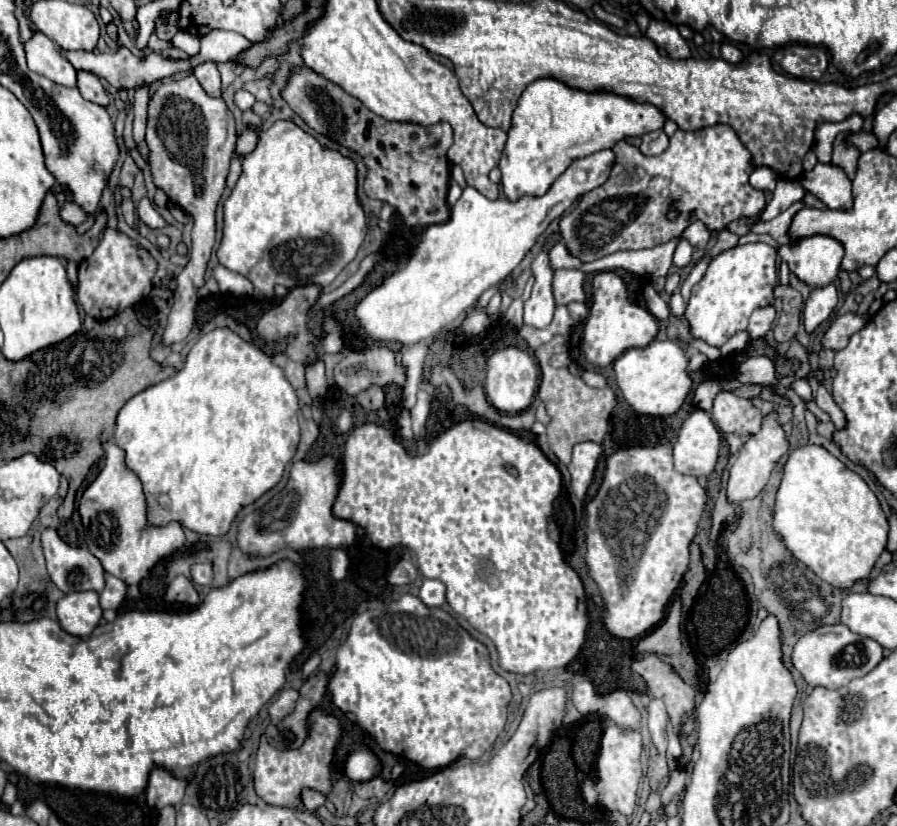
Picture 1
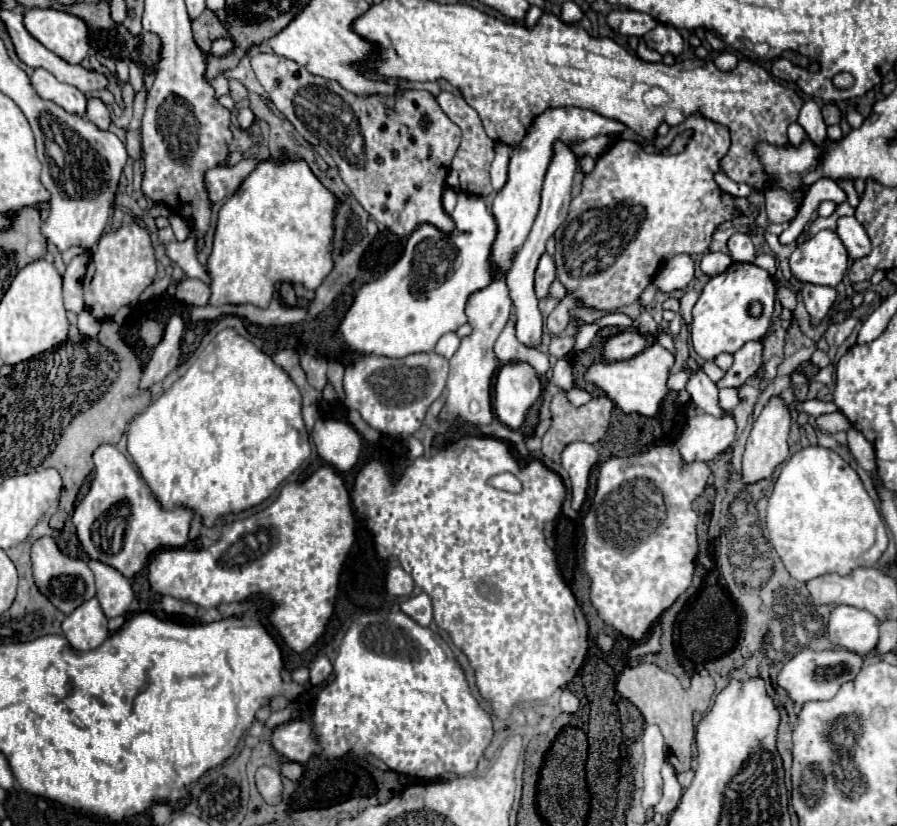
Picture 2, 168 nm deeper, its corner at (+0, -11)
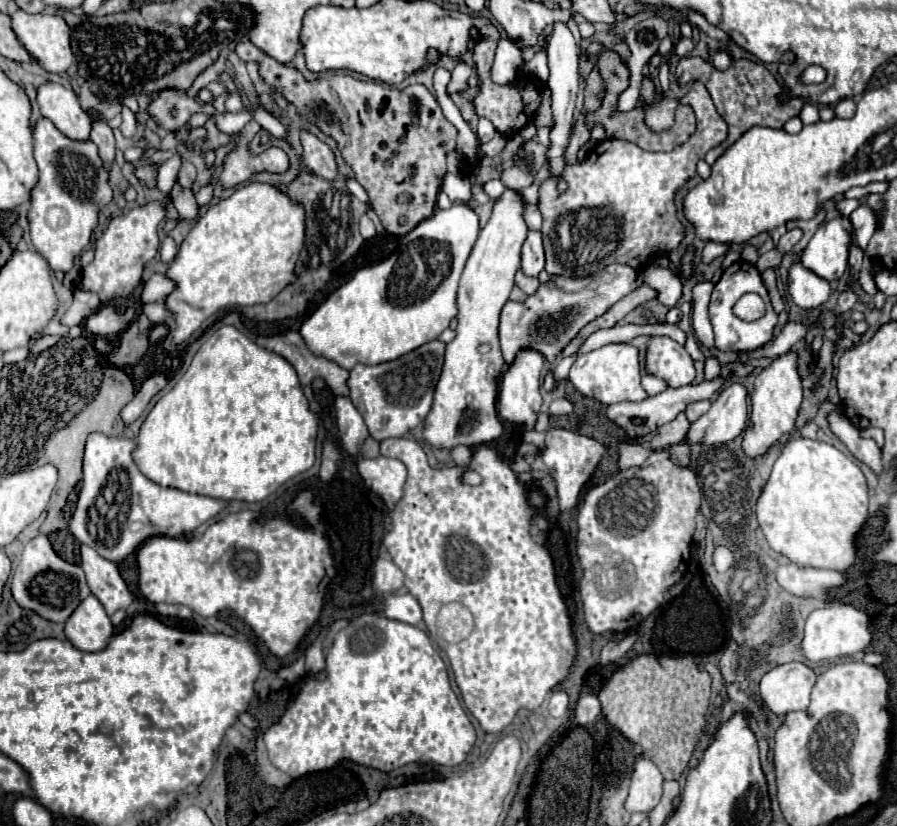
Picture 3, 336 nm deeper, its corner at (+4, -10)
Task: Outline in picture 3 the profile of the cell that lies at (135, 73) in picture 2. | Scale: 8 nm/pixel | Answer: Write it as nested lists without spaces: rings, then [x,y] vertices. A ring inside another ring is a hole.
[[[122,107],[122,125],[120,125],[120,129],[122,129],[122,135],[124,137],[134,137],[134,133],[136,133],[136,119],[134,119],[134,113],[128,109],[128,107]]]

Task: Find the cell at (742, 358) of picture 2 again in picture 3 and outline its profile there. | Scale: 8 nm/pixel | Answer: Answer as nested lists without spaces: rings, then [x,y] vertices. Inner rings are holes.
[[[718,375],[716,379],[710,381],[702,381],[698,385],[686,385],[686,387],[676,387],[676,389],[666,389],[654,397],[646,397],[642,403],[614,403],[608,405],[608,419],[616,421],[622,429],[626,429],[626,433],[630,437],[642,437],[650,431],[654,431],[656,427],[672,421],[680,411],[684,411],[690,403],[700,401],[700,399],[710,399],[716,391],[720,391],[726,383],[730,381],[730,375]]]

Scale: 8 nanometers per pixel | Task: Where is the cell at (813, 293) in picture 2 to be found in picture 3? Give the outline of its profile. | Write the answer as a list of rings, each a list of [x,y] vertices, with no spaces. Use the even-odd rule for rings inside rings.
[[[794,263],[788,275],[788,293],[802,309],[818,309],[830,295],[830,283],[800,263]]]

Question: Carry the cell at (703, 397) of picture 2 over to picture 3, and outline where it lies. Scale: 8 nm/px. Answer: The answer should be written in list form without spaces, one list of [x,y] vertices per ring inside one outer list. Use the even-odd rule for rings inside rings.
[[[652,337],[646,353],[646,369],[656,377],[666,379],[668,387],[692,385],[696,379],[692,357],[682,345],[668,337]]]

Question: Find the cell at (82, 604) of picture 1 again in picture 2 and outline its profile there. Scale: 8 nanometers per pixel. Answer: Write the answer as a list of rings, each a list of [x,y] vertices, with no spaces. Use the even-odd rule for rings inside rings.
[[[96,598],[84,602],[72,614],[68,614],[62,622],[62,630],[68,642],[80,652],[98,648],[110,636],[108,618],[104,616]]]

